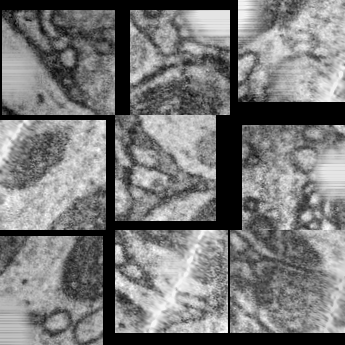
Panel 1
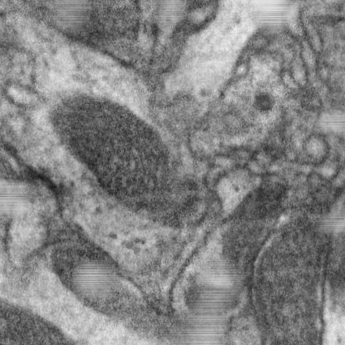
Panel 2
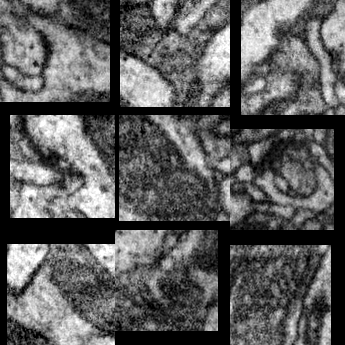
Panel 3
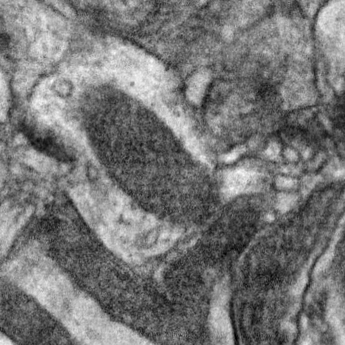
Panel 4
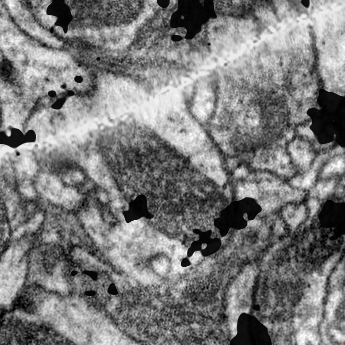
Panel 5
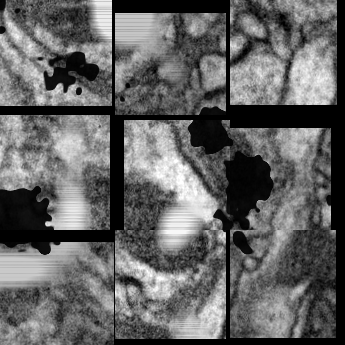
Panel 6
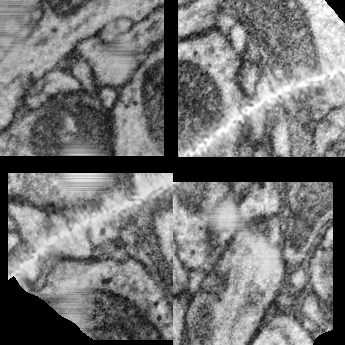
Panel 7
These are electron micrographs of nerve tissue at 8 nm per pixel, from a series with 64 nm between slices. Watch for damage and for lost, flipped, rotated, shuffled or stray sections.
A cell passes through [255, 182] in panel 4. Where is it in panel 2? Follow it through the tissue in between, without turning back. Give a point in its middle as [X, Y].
[233, 188]

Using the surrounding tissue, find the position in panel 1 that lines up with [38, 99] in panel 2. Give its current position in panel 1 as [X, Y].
[67, 304]

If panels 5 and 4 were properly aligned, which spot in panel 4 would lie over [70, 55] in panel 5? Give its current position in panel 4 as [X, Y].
[83, 26]

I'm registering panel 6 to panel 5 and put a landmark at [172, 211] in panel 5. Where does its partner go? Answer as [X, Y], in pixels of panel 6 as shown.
[143, 235]

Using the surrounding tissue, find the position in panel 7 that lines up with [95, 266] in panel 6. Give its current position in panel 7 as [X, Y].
[264, 134]

